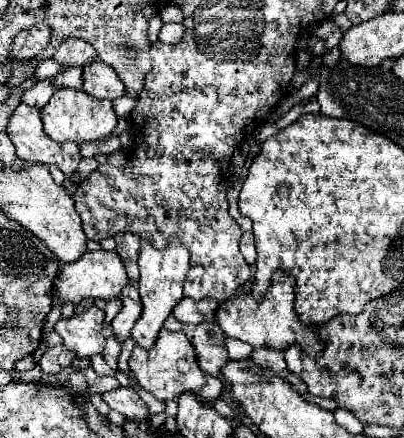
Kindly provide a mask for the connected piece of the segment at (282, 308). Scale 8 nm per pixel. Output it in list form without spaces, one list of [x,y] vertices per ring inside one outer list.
[[[275,272],[275,282],[271,284],[267,298],[263,302],[255,302],[251,298],[251,294],[247,294],[243,298],[227,300],[217,310],[215,320],[221,326],[221,330],[225,332],[225,336],[247,342],[253,348],[267,346],[267,348],[275,348],[275,350],[285,350],[291,344],[299,344],[307,356],[319,358],[319,354],[323,352],[323,342],[317,338],[313,326],[305,326],[299,322],[295,308],[293,308],[293,286],[295,286],[295,282],[291,280],[291,276],[285,276],[283,272]]]

